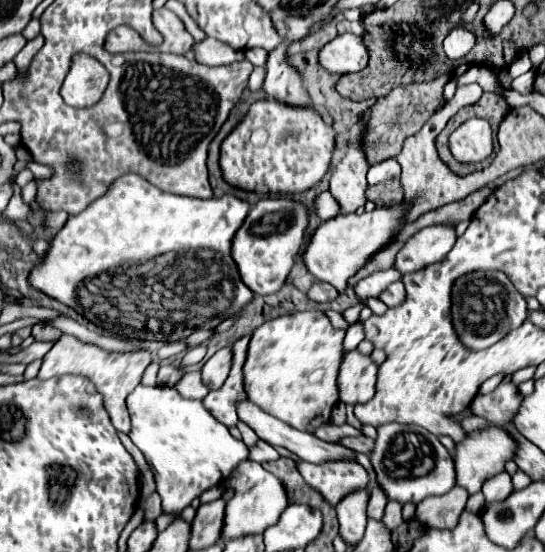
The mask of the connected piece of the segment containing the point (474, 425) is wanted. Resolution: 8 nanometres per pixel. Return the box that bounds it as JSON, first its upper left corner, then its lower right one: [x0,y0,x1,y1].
[460,416,493,432]

